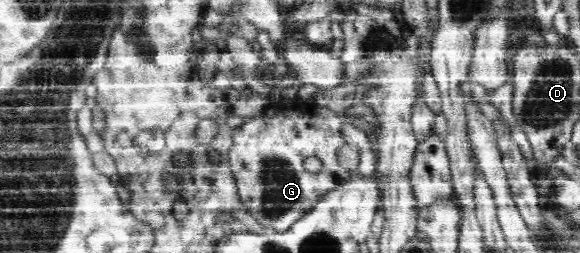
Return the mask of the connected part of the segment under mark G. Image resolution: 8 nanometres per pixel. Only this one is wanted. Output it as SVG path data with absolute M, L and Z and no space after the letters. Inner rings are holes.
M314 98L270 103L260 116L233 128L233 142L229 148L229 166L240 202L256 222L272 230L288 230L322 196L352 177L374 177L378 170L377 157L366 133L348 123L343 112L320 106ZM344 140L350 140L360 149L360 166L355 172L342 169L336 159L336 150ZM309 155L317 156L323 163L318 174L304 169L304 159Z

